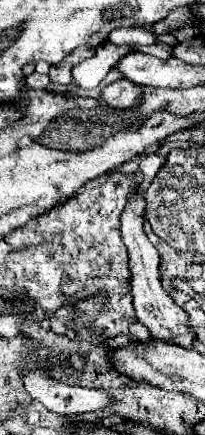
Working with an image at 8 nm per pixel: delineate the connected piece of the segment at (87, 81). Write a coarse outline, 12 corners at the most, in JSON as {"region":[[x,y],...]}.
{"region":[[109,41],[71,71],[83,89],[97,87],[131,47]]}

